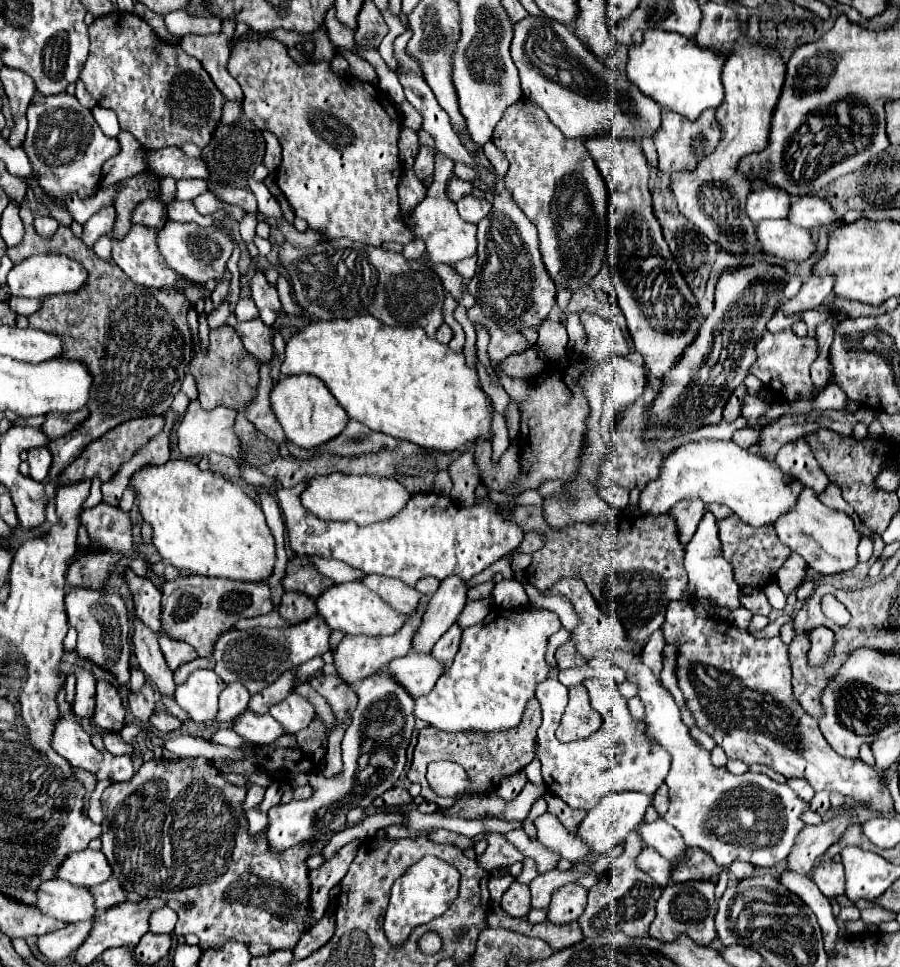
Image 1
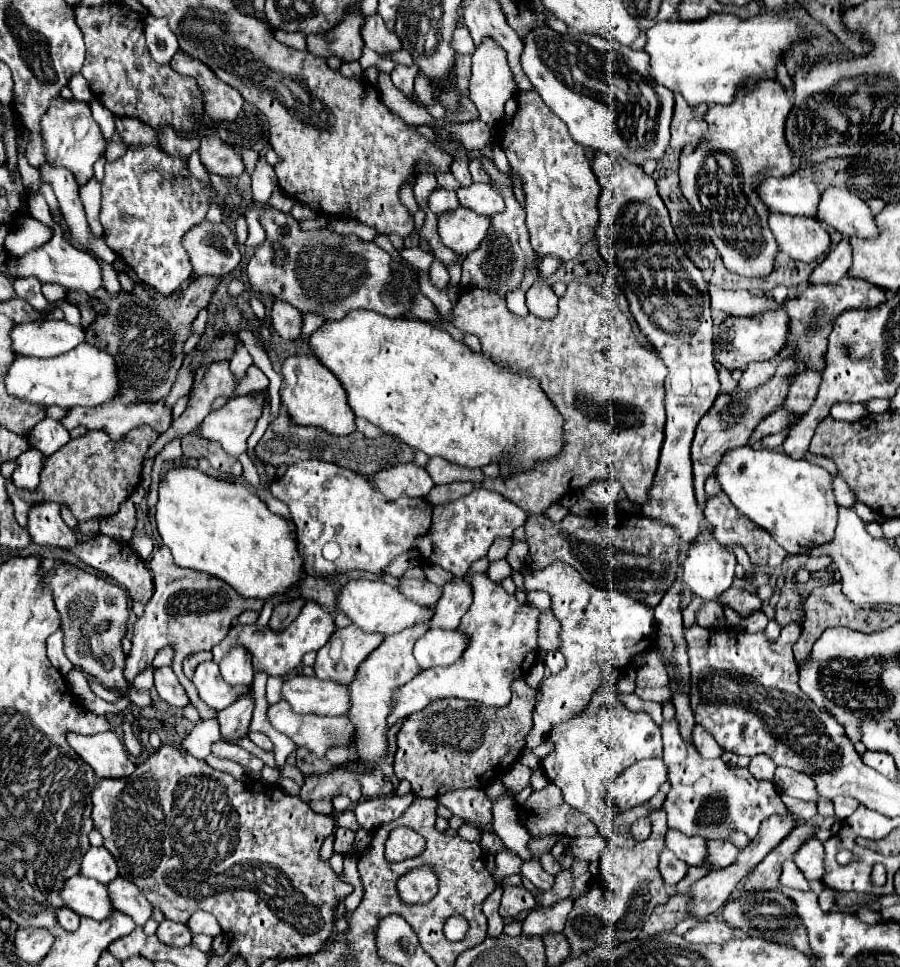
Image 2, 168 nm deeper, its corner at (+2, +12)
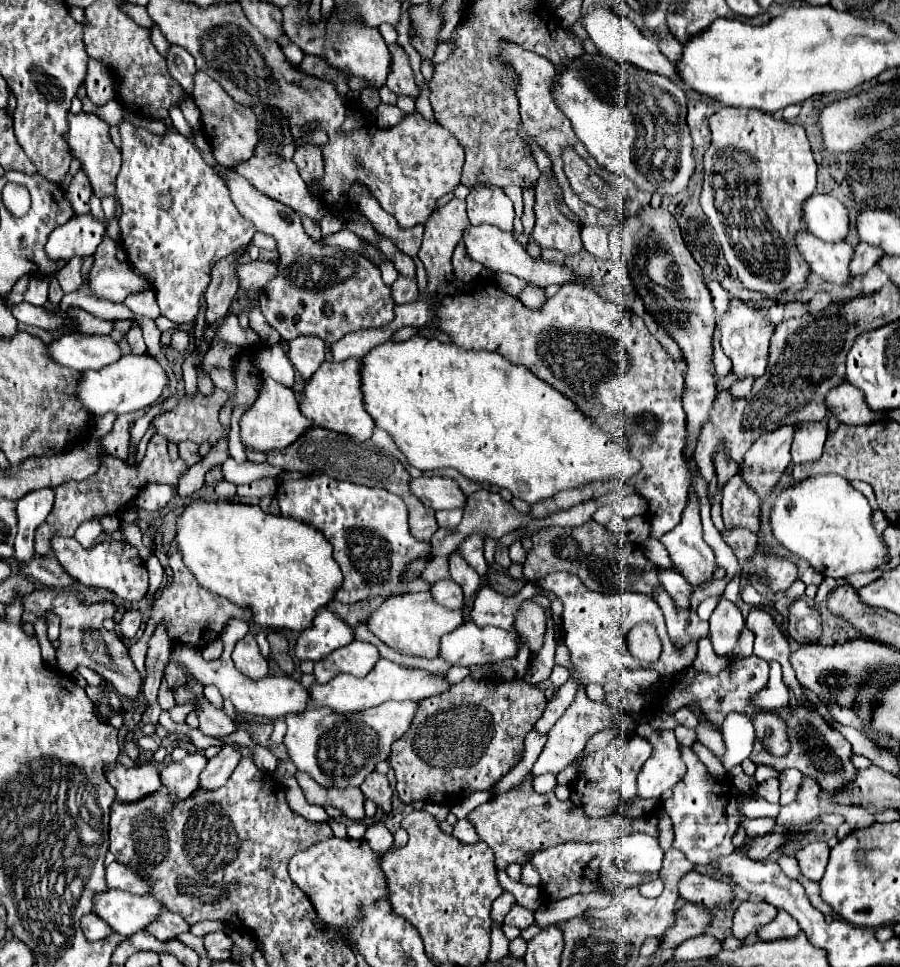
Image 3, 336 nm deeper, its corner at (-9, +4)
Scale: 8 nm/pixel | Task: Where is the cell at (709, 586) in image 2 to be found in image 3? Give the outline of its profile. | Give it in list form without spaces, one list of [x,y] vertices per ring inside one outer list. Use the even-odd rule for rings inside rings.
[[[720,595],[720,601],[710,617],[710,639],[714,645],[714,651],[718,655],[728,655],[734,651],[738,635],[742,633],[744,627],[744,617],[740,609],[728,601],[724,595]]]

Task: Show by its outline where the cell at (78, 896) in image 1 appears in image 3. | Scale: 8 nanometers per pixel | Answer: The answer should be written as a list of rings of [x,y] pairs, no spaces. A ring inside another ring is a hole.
[[[106,889],[94,895],[94,909],[100,919],[104,919],[112,931],[120,935],[134,935],[152,923],[162,905],[152,895],[130,895],[118,889]]]

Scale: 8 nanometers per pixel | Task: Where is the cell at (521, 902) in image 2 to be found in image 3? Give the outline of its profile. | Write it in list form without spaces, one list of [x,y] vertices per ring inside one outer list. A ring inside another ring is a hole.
[[[514,903],[514,907],[510,909],[510,913],[504,917],[504,923],[506,925],[514,925],[514,927],[520,927],[520,929],[526,929],[534,923],[534,911]]]

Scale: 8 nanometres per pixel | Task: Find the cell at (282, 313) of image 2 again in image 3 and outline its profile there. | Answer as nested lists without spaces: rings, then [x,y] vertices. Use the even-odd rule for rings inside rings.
[[[298,335],[298,339],[288,341],[288,347],[288,359],[292,361],[294,369],[300,371],[304,381],[308,381],[312,373],[320,367],[320,363],[326,359],[326,345],[316,335]]]

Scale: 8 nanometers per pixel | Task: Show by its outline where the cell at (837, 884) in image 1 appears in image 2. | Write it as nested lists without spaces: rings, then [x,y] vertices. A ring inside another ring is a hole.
[[[815,837],[807,839],[799,847],[799,851],[793,855],[793,861],[809,881],[813,881],[813,879],[821,881],[821,877],[823,877],[823,843]]]

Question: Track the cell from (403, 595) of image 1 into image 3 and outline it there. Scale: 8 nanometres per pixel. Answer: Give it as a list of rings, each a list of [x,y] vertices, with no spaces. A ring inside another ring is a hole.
[[[444,579],[444,581],[434,583],[430,587],[430,593],[432,593],[434,601],[438,601],[438,605],[442,605],[442,607],[462,609],[462,605],[464,605],[462,589],[452,579]]]

